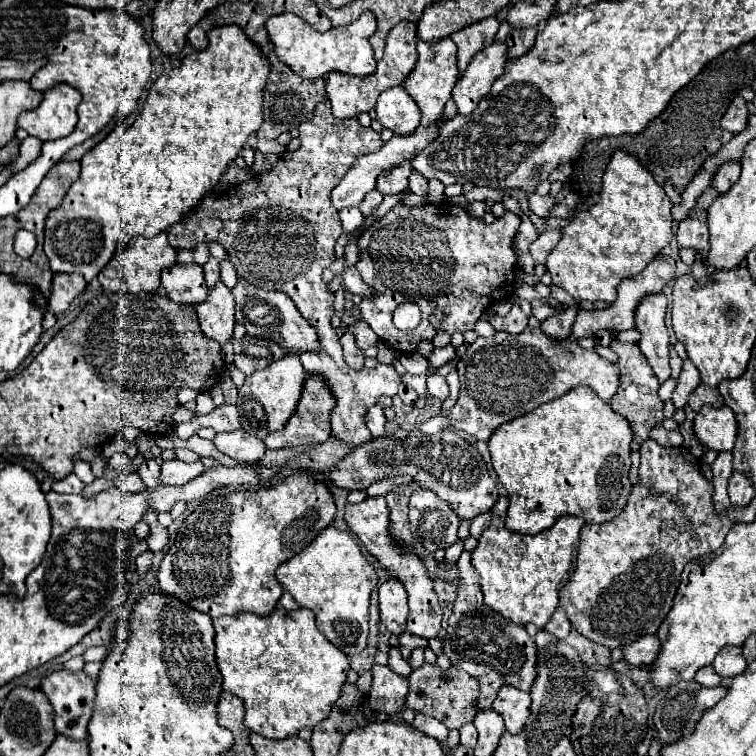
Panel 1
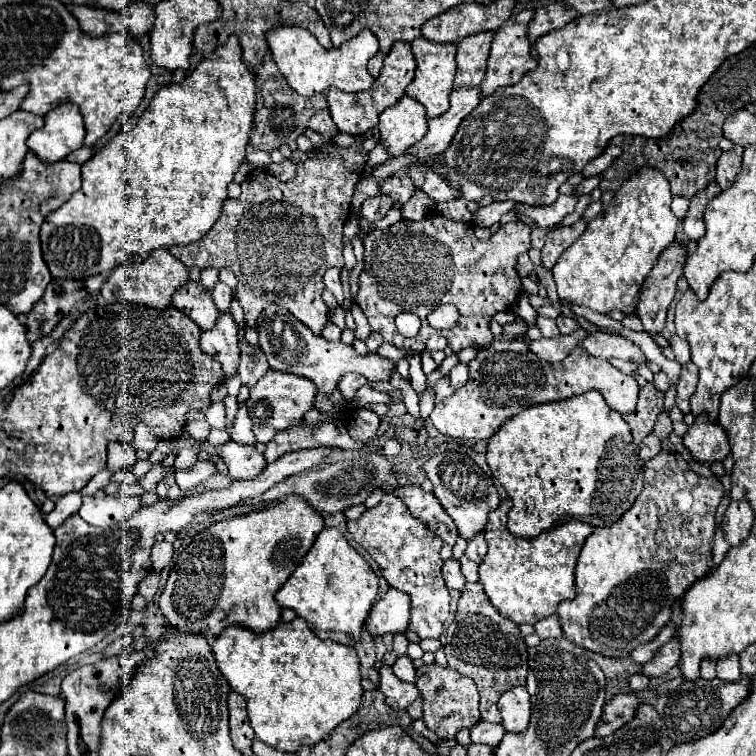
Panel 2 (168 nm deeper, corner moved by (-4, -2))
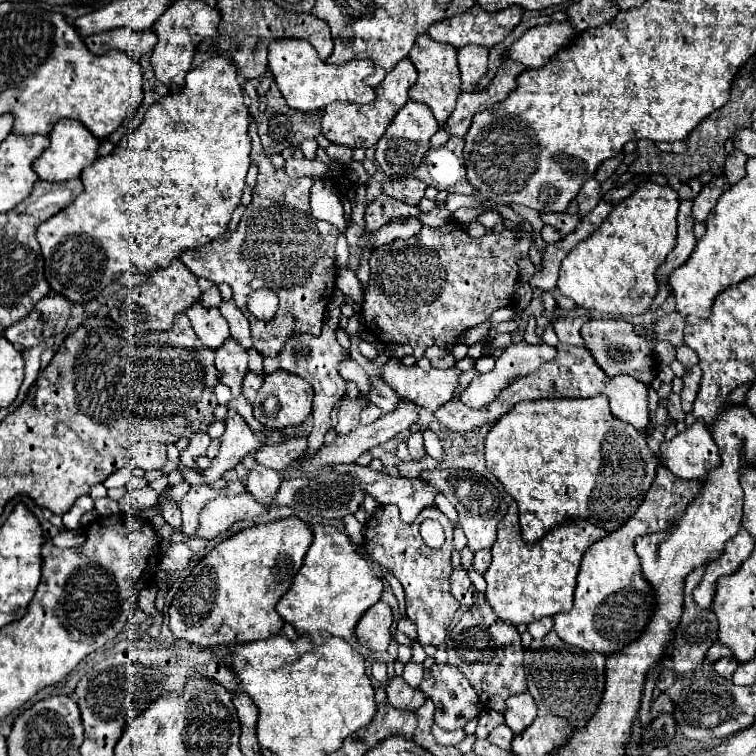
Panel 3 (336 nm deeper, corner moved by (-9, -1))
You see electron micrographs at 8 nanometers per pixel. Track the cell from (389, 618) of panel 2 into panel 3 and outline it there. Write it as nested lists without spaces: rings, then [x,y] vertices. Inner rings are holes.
[[[385,601],[375,603],[357,623],[355,635],[363,647],[369,647],[373,651],[383,651],[389,645],[391,639],[391,623],[393,623],[393,611]]]

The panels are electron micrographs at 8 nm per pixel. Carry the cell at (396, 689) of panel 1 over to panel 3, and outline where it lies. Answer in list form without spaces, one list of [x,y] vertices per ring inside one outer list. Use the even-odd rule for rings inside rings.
[[[393,677],[389,685],[385,687],[387,691],[387,703],[393,705],[395,709],[405,709],[405,711],[415,711],[423,705],[425,695],[417,689],[411,689],[403,677]]]

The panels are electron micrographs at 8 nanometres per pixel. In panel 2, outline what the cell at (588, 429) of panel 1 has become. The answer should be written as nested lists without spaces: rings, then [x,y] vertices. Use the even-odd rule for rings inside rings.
[[[586,392],[580,396],[572,396],[566,398],[562,402],[548,402],[548,404],[538,404],[532,408],[526,408],[524,412],[512,416],[510,420],[506,420],[502,424],[502,428],[498,428],[498,432],[494,436],[488,438],[488,452],[486,452],[486,460],[490,466],[492,476],[502,482],[502,488],[508,492],[508,496],[512,498],[512,510],[508,512],[508,530],[514,536],[522,536],[522,538],[534,538],[540,532],[556,526],[558,520],[586,520],[592,526],[612,526],[616,520],[620,520],[624,516],[626,510],[630,510],[630,506],[634,504],[634,500],[638,498],[638,494],[642,492],[642,484],[644,484],[644,460],[638,456],[640,448],[638,444],[634,444],[630,428],[626,424],[626,420],[622,418],[622,414],[618,414],[616,410],[612,410],[606,400],[602,398],[600,392]]]

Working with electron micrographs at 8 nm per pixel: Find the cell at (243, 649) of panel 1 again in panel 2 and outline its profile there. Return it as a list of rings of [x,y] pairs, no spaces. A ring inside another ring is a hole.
[[[294,618],[290,624],[280,622],[270,632],[248,632],[246,628],[226,628],[222,636],[212,640],[216,664],[234,692],[242,694],[248,704],[250,726],[258,740],[282,752],[298,752],[302,746],[316,746],[326,740],[344,720],[354,716],[360,708],[362,686],[358,656],[352,646],[342,646],[332,640],[320,640],[308,628],[306,620]]]

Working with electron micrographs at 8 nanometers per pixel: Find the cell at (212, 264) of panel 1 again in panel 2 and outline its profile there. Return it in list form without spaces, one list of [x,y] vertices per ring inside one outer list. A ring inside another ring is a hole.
[[[218,282],[216,288],[212,290],[212,298],[214,298],[216,308],[218,308],[222,314],[230,312],[230,302],[232,302],[232,288],[230,288],[230,286]]]

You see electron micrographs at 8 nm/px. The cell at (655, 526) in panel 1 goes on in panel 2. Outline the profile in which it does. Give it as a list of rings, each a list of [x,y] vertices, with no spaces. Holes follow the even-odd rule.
[[[664,452],[646,462],[644,474],[644,490],[632,504],[632,512],[644,516],[640,522],[644,528],[632,530],[632,512],[626,512],[616,524],[608,528],[596,528],[584,542],[578,556],[576,598],[562,602],[556,610],[568,640],[590,652],[612,658],[626,658],[636,646],[656,638],[670,620],[672,604],[682,598],[694,580],[702,578],[712,568],[712,542],[716,526],[714,514],[724,496],[722,482],[716,476],[698,476],[690,470],[688,462],[680,454]]]

